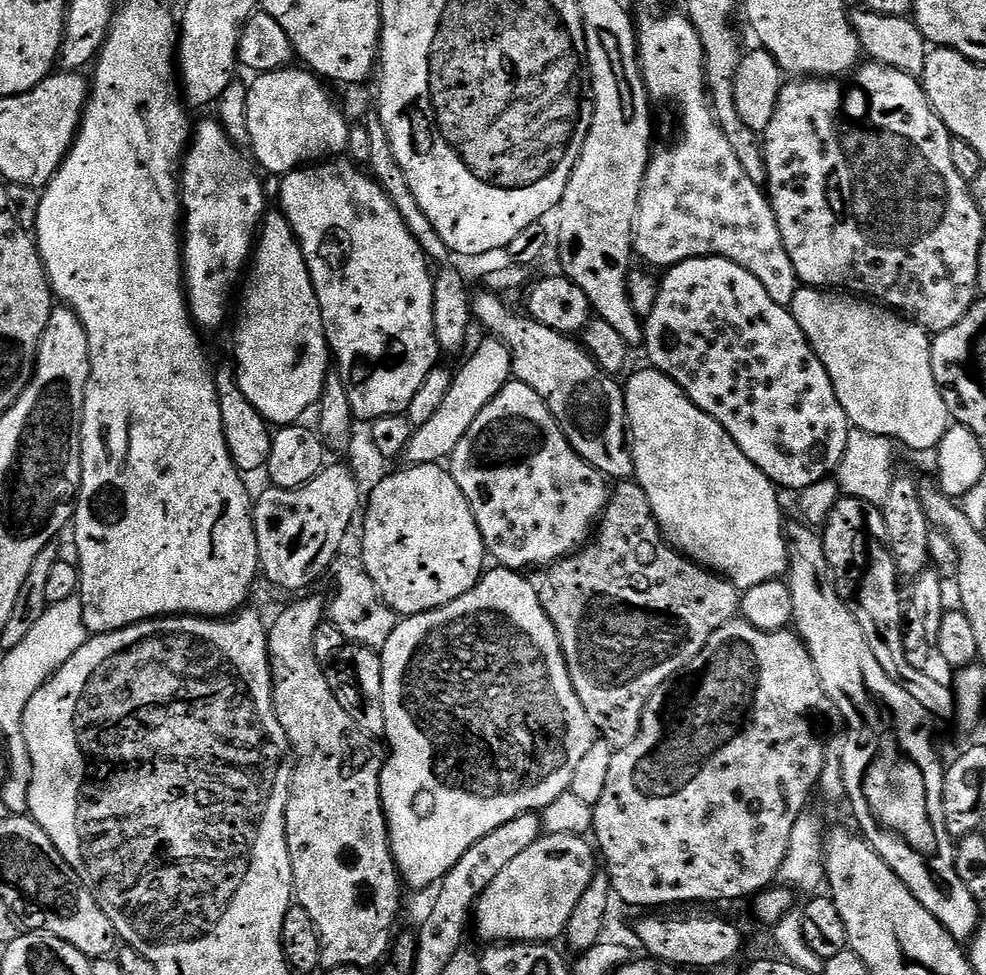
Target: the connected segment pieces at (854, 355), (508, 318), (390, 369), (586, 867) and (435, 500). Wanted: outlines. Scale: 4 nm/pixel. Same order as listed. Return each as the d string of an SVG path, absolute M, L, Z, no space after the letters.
M801 286L790 311L826 366L851 427L885 436L916 452L931 453L939 447L949 430L950 417L934 378L929 333L887 307L836 290Z
M480 290L471 297L472 315L475 323L485 328L489 337L501 340L512 355L512 374L521 380L554 414L554 418L564 429L570 446L590 466L594 466L602 475L612 482L624 482L635 473L636 467L632 461L632 449L626 446L630 440L628 431L628 411L624 405L624 390L613 377L609 376L596 365L593 356L584 349L579 339L564 336L558 330L550 330L550 326L542 326L527 314L519 316L511 312L501 297L494 292Z
M332 158L287 173L280 184L280 204L308 263L308 273L324 319L324 333L334 357L353 417L371 422L407 413L422 382L441 363L434 326L434 272L430 260L407 228L382 185L359 163Z
M541 835L530 850L518 854L510 866L502 869L502 874L486 886L476 901L474 924L476 920L477 934L488 940L484 942L539 944L559 941L570 922L570 914L574 914L574 906L578 906L578 898L586 894L586 886L590 886L596 871L598 856L585 837Z
M413 464L411 466L404 466L401 472L396 472L393 476L388 476L385 480L380 480L373 486L372 493L369 496L367 493L366 507L363 509L363 512L364 553L362 553L362 559L364 565L370 574L370 578L374 578L374 586L378 586L380 597L401 617L417 616L418 614L429 612L435 608L441 608L458 598L462 598L462 594L469 592L480 581L480 577L484 575L486 571L486 565L484 565L484 560L486 561L484 539L478 530L478 522L474 518L474 514L470 510L470 506L466 502L462 490L458 490L458 482L454 482L452 473L447 467L440 464Z

